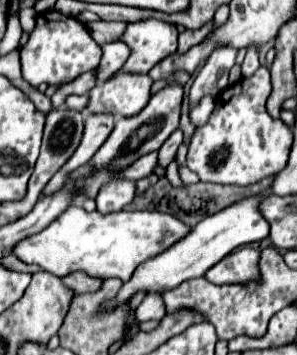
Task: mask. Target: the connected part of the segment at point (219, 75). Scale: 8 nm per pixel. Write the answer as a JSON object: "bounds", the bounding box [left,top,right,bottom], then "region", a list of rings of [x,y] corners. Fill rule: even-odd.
{"bounds":[189,46,237,110],"region":[[[223,46],[207,58],[205,66],[199,70],[199,74],[189,90],[189,108],[191,110],[201,102],[201,98],[205,98],[205,96],[215,98],[229,86],[227,78],[229,78],[231,66],[235,64],[235,56],[237,56],[235,48]]]}

